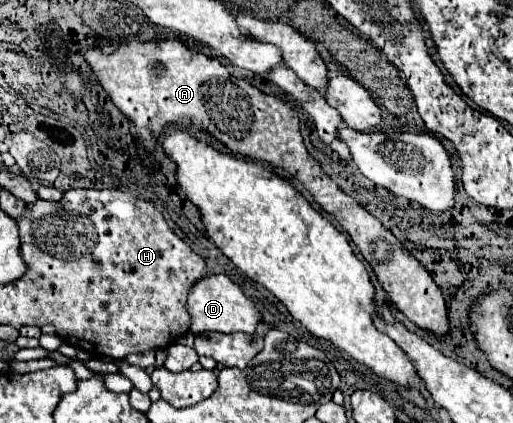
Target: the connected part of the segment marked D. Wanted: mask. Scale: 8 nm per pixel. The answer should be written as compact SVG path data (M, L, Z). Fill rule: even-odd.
M212 275L200 279L188 297L188 313L192 315L190 331L194 335L204 331L220 331L220 333L248 333L252 335L256 331L256 325L262 321L262 315L258 313L254 301L242 293L242 289L232 283L226 275Z

